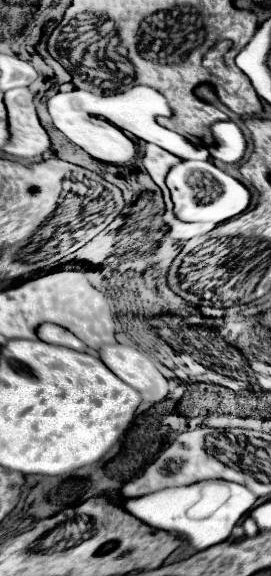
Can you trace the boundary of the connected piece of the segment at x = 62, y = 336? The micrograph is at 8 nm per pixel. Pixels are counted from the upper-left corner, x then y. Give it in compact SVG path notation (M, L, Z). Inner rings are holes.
M40 324L36 332L38 332L38 338L48 344L60 344L60 346L66 346L78 352L86 352L86 344L80 338L76 338L72 332L56 324Z

